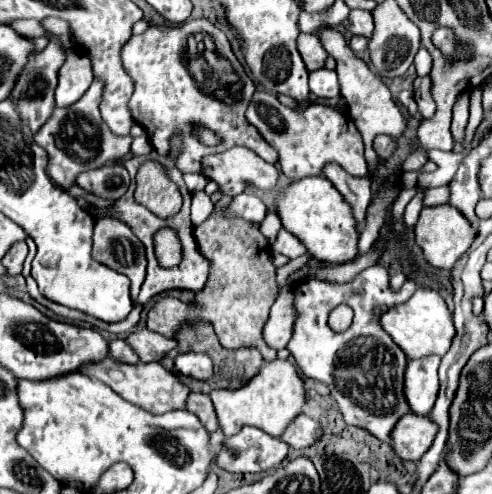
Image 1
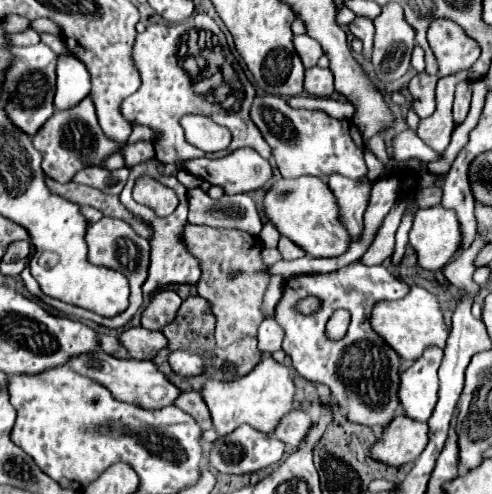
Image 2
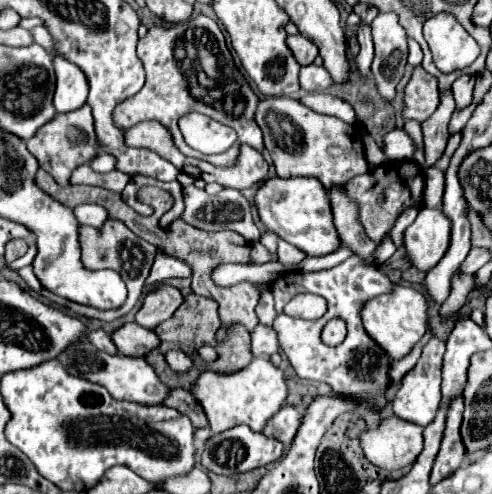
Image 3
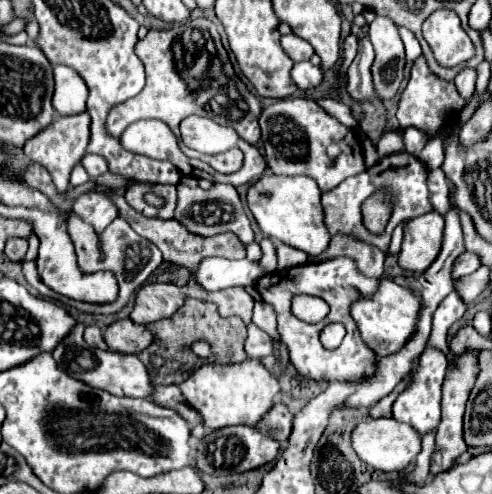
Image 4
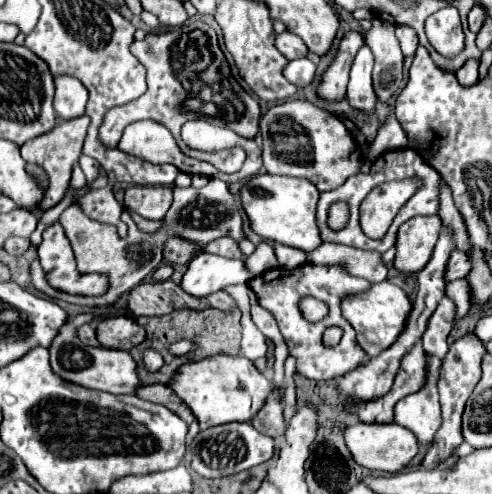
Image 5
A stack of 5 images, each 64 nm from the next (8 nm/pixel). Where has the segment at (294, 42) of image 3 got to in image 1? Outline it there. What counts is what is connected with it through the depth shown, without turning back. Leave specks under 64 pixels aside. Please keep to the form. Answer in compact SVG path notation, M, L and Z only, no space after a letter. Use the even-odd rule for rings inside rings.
M300 34L298 36L298 52L300 52L300 56L310 72L316 68L322 68L324 60L328 58L328 54L322 48L316 34Z

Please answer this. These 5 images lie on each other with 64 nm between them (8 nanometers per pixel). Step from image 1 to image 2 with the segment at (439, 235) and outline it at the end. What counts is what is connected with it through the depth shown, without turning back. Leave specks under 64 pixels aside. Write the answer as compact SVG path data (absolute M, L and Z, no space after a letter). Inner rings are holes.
M442 206L424 208L416 212L408 238L418 256L418 266L436 270L448 264L456 246L460 246L460 224L456 214Z

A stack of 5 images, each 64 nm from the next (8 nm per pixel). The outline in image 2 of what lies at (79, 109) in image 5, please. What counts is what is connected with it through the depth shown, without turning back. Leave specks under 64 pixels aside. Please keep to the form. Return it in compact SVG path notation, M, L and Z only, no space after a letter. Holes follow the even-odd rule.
M72 54L59 56L56 76L53 102L58 110L68 110L80 104L90 94L90 74L84 64Z

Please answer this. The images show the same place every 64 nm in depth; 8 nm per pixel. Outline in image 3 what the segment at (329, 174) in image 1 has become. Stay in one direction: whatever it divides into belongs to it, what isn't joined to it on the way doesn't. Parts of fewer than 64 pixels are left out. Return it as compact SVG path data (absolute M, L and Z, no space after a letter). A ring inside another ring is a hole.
M336 186L330 190L332 198L332 212L334 212L334 224L340 238L340 248L350 248L352 254L360 256L368 266L378 266L374 252L376 244L364 234L364 228L358 222L358 210L352 200L344 194L342 186Z

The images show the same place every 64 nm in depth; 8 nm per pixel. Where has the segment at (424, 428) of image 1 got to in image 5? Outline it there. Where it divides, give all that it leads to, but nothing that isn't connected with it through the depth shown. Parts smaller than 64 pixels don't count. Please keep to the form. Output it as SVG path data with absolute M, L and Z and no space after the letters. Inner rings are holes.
M358 422L354 426L346 426L344 442L346 442L348 450L352 452L352 458L356 464L360 464L368 470L380 470L380 472L398 472L418 454L416 438L412 436L412 432L408 432L406 428L400 428L398 424Z

